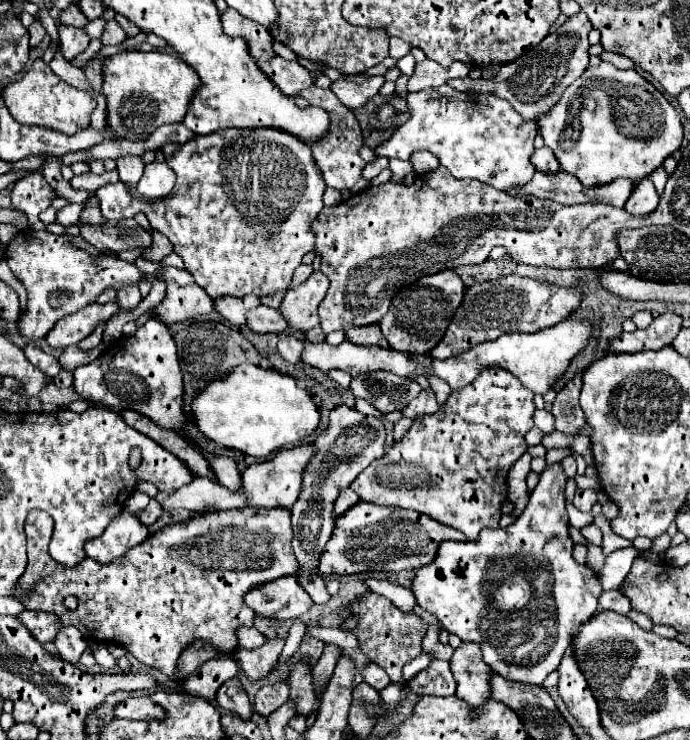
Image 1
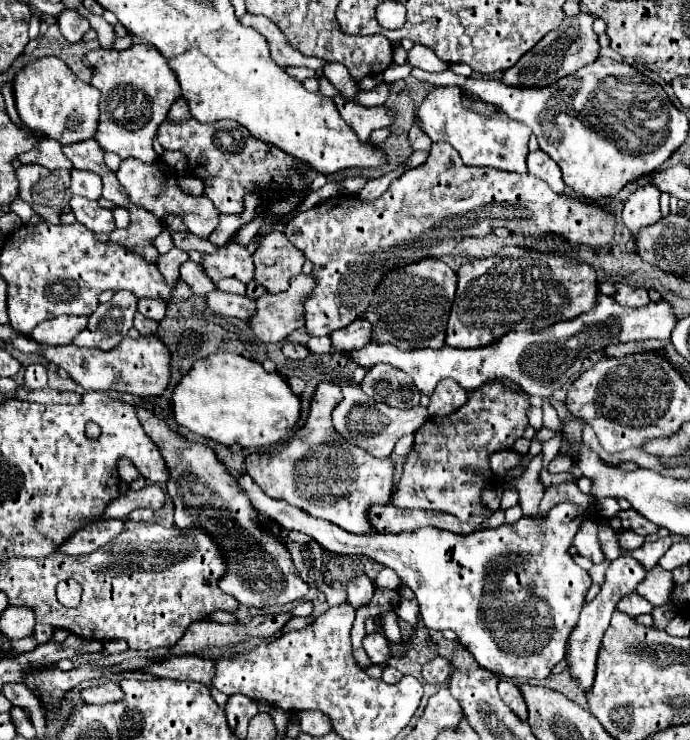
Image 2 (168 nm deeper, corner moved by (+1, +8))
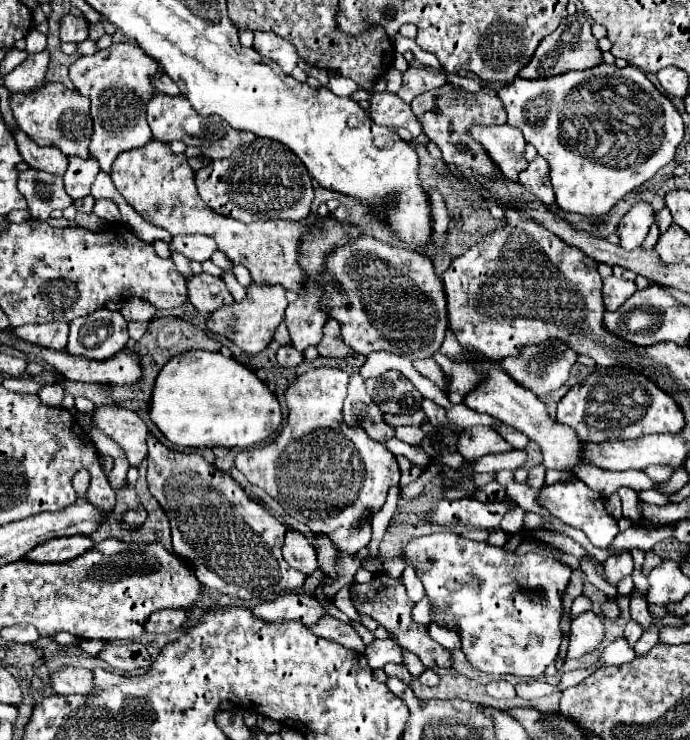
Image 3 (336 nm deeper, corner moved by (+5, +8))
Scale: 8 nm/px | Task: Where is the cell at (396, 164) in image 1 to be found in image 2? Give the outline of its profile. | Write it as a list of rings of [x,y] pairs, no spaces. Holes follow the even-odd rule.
[[[398,163],[398,167],[396,167],[394,171],[390,171],[390,173],[386,173],[386,175],[382,175],[382,177],[378,177],[378,179],[370,179],[370,181],[364,185],[364,189],[358,193],[358,197],[360,197],[362,201],[370,201],[370,199],[380,197],[380,195],[388,189],[388,185],[390,185],[394,179],[398,179],[404,171],[406,171],[406,169],[404,169],[404,165],[402,165],[402,163]]]

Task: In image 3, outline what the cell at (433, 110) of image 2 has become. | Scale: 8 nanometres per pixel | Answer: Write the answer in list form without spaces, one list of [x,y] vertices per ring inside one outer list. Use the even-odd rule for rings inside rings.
[[[490,125],[490,127],[472,127],[472,137],[480,141],[492,161],[500,167],[500,171],[512,179],[518,181],[520,171],[528,167],[528,161],[524,159],[524,137],[522,131],[518,131],[512,125]]]

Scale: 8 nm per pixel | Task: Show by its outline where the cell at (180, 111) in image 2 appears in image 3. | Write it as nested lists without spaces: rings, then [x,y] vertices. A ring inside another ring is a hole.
[[[158,71],[158,73],[152,77],[152,83],[154,83],[156,89],[160,89],[160,91],[164,91],[164,93],[168,93],[168,95],[178,95],[178,93],[180,93],[180,91],[178,91],[178,85],[174,85],[172,79],[170,79],[166,73],[162,73],[162,71]]]

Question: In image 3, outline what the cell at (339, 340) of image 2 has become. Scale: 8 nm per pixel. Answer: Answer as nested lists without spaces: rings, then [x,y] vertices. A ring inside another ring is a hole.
[[[334,319],[326,321],[324,337],[316,345],[316,349],[322,357],[332,357],[332,359],[344,359],[352,353],[350,347],[346,347],[346,343],[340,339],[340,323],[334,321]]]

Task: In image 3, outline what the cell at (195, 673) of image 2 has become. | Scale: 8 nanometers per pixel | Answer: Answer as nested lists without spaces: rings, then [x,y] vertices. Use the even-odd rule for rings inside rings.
[[[126,643],[126,645],[106,645],[106,649],[100,655],[106,663],[110,663],[114,669],[130,671],[138,667],[150,667],[150,655],[142,643]]]

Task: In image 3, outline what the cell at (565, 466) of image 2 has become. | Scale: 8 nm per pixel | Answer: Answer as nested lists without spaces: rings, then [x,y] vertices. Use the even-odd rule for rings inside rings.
[[[542,465],[530,469],[528,473],[528,479],[526,479],[526,485],[528,487],[534,487],[534,489],[540,489],[544,485],[544,475],[546,475],[546,469]]]

